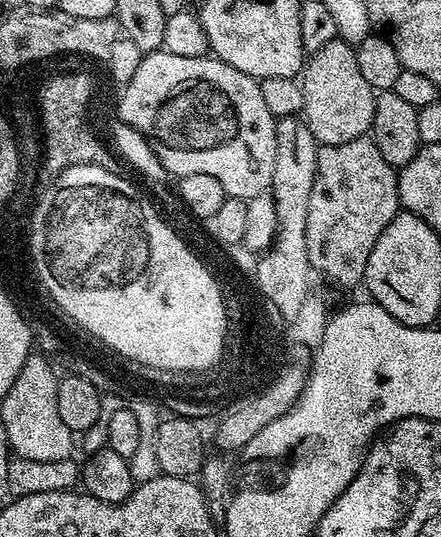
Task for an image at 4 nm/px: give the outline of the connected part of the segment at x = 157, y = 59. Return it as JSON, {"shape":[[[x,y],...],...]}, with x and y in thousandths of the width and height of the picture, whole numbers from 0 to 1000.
{"shape":[[[370,91],[338,95],[313,121],[295,151],[279,156],[268,177],[270,227],[299,235],[342,266],[358,300],[383,328],[469,322],[503,345],[510,365],[565,374],[615,350],[626,298],[626,223],[603,199],[583,149],[540,136],[522,121],[469,101],[404,106]]]}

